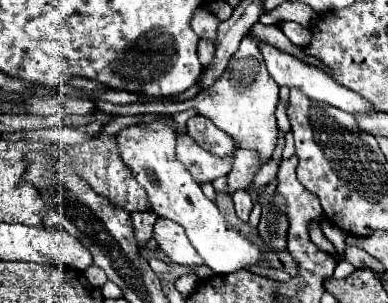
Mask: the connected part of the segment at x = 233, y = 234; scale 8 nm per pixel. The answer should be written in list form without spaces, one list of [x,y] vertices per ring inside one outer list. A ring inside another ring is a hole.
[[[162,122],[134,124],[120,130],[116,134],[116,142],[122,162],[130,168],[138,184],[144,186],[152,212],[172,222],[178,222],[186,230],[191,244],[202,256],[204,264],[210,267],[215,275],[232,274],[254,264],[260,264],[264,268],[262,252],[246,236],[230,228],[230,224],[224,220],[216,204],[204,196],[200,184],[194,182],[186,166],[178,162],[174,128]]]

